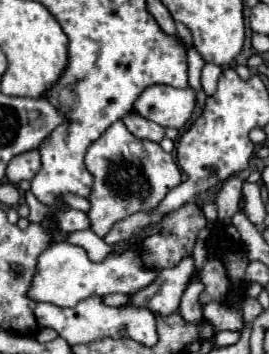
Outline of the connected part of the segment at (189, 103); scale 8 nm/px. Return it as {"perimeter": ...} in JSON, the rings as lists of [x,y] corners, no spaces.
{"perimeter":[[[155,84],[139,94],[133,112],[157,122],[163,128],[183,128],[195,108],[193,88],[173,88]]]}

